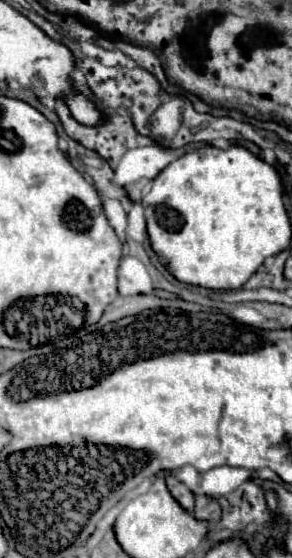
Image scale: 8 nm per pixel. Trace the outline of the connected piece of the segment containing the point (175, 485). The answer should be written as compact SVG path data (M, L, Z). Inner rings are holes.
M168 475L168 477L166 477L166 485L168 485L172 497L174 497L186 511L194 511L194 493L192 493L184 483L180 483L174 475Z

